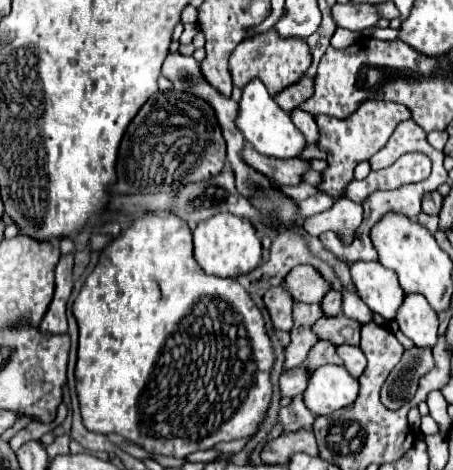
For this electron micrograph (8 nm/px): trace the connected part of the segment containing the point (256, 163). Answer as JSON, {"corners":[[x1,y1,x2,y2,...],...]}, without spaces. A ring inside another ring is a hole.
{"corners":[[249,144,243,150,243,160,247,164,251,164,253,168,257,168,259,172,263,172,265,176,269,176,271,180,279,182,279,184,287,184,287,186,295,186,303,182,303,174,311,168,307,160,301,158,291,158,291,160,273,160,269,156,259,156,259,152,255,152]]}

